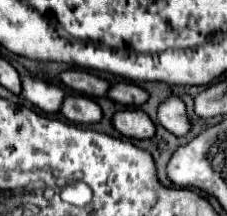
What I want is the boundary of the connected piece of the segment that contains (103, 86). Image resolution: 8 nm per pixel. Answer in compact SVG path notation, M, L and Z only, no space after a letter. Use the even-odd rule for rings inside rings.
M70 69L70 71L64 71L60 75L60 79L70 89L74 89L78 93L86 93L90 97L106 97L106 93L110 89L110 81L100 79L100 77L92 75L92 73L86 73L86 71Z

